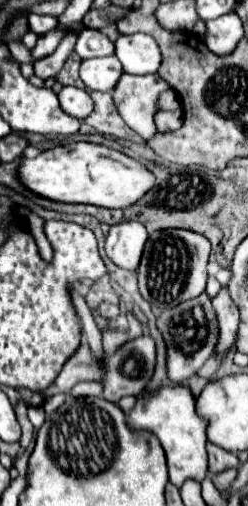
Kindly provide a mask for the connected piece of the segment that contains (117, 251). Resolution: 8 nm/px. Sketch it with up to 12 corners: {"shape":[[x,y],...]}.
{"shape":[[139,221],[109,229],[105,251],[113,263],[137,269],[147,229]]}

